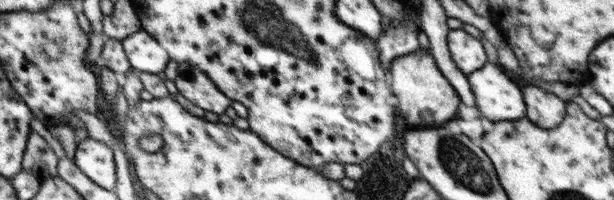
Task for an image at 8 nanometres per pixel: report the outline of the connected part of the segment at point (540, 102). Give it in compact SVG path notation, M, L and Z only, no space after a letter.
M536 85L522 88L525 105L528 106L528 116L540 128L556 128L566 116L566 102L559 96Z

